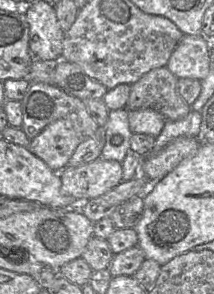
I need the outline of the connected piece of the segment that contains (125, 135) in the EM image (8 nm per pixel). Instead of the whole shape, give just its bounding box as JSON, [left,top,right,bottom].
[101,110,132,162]

